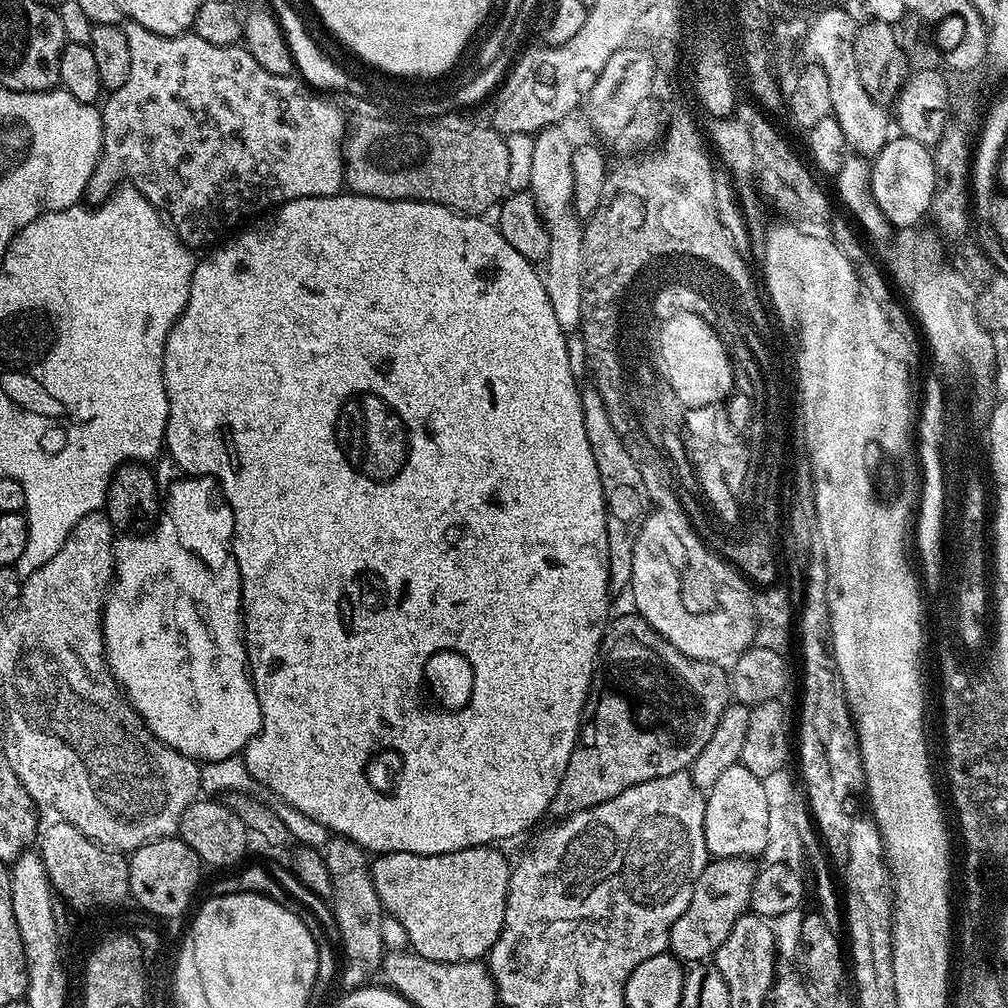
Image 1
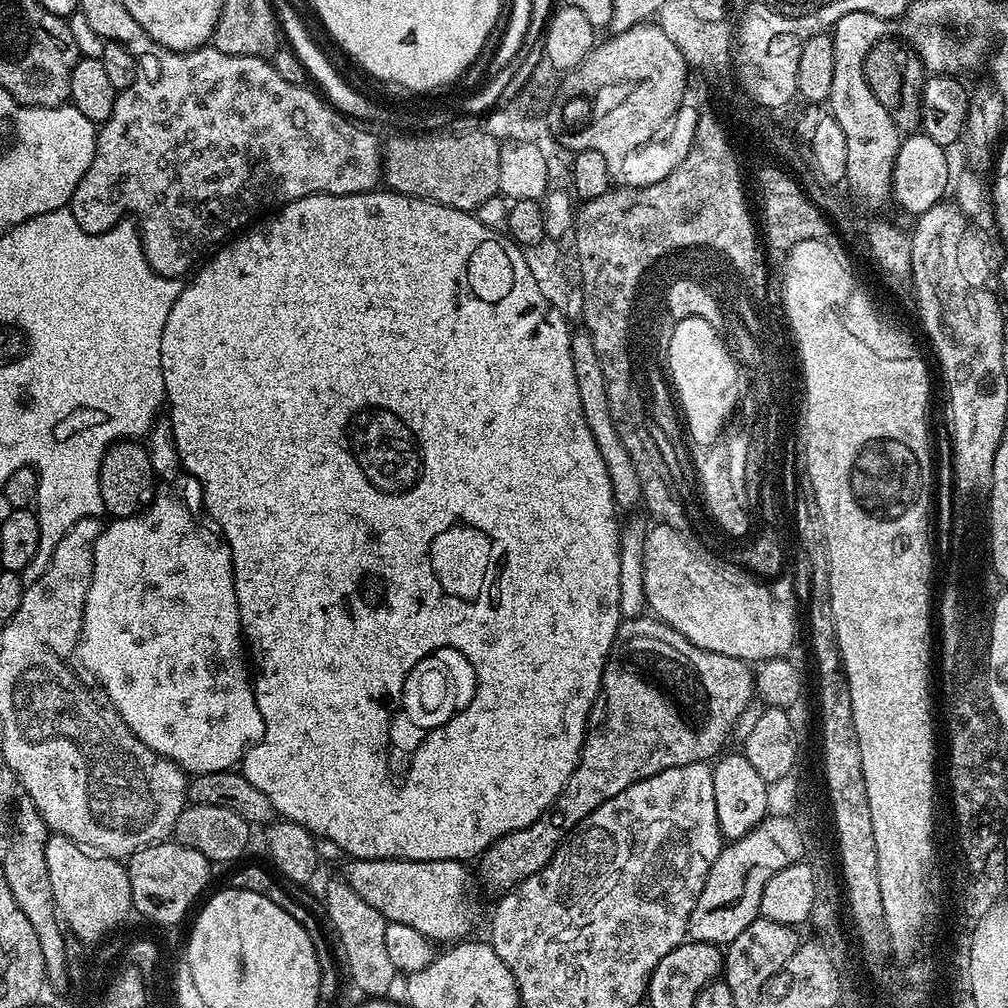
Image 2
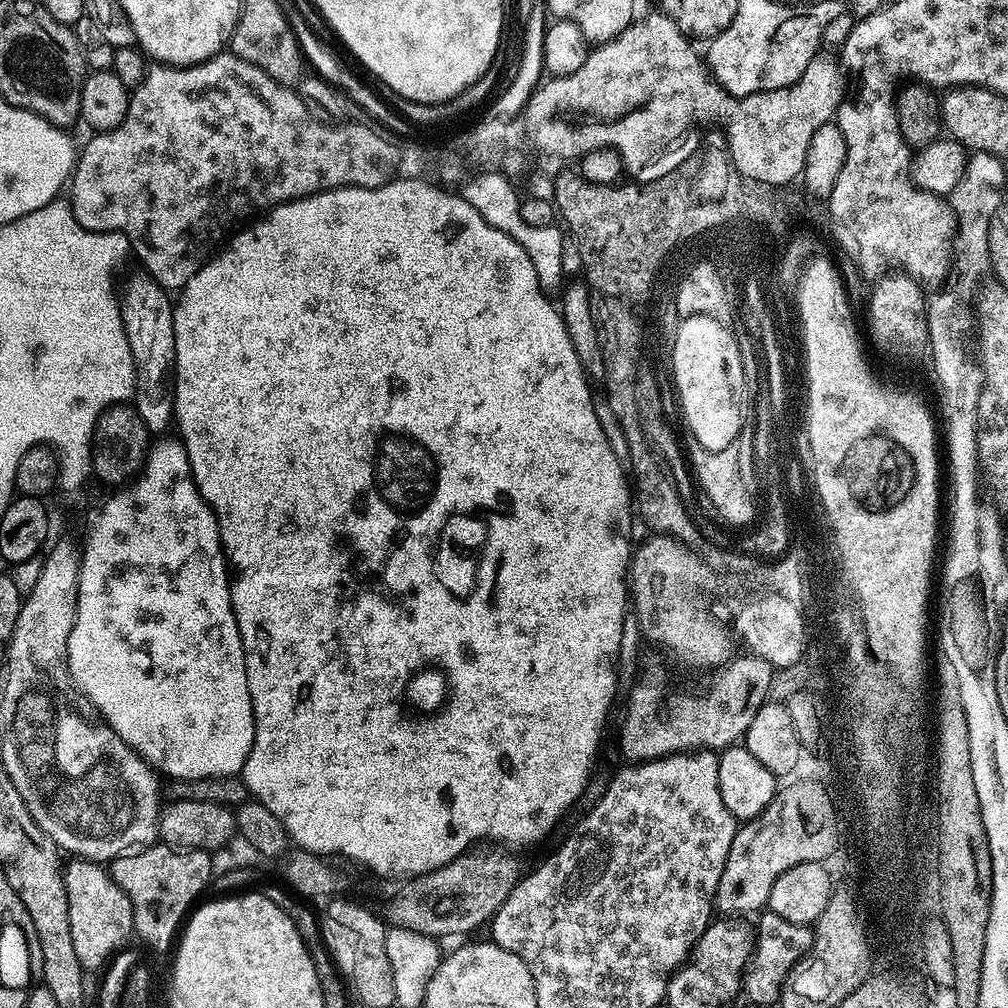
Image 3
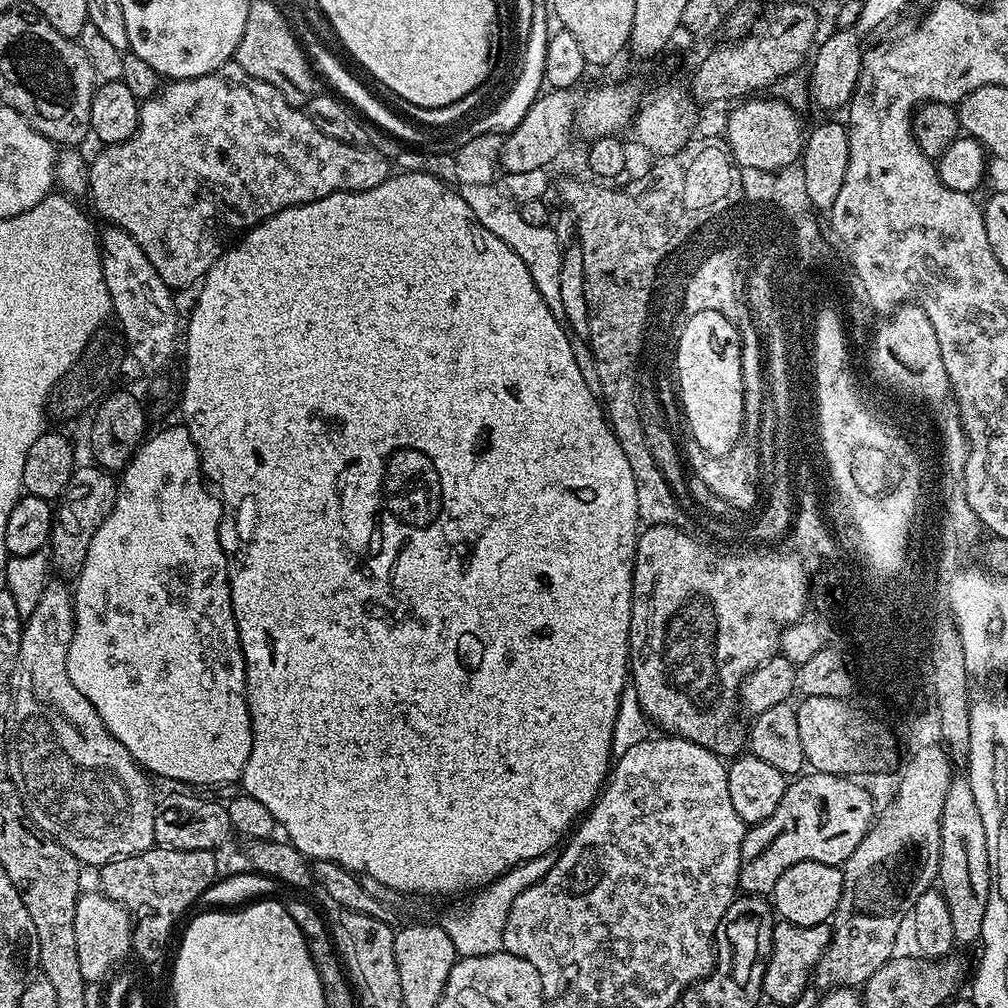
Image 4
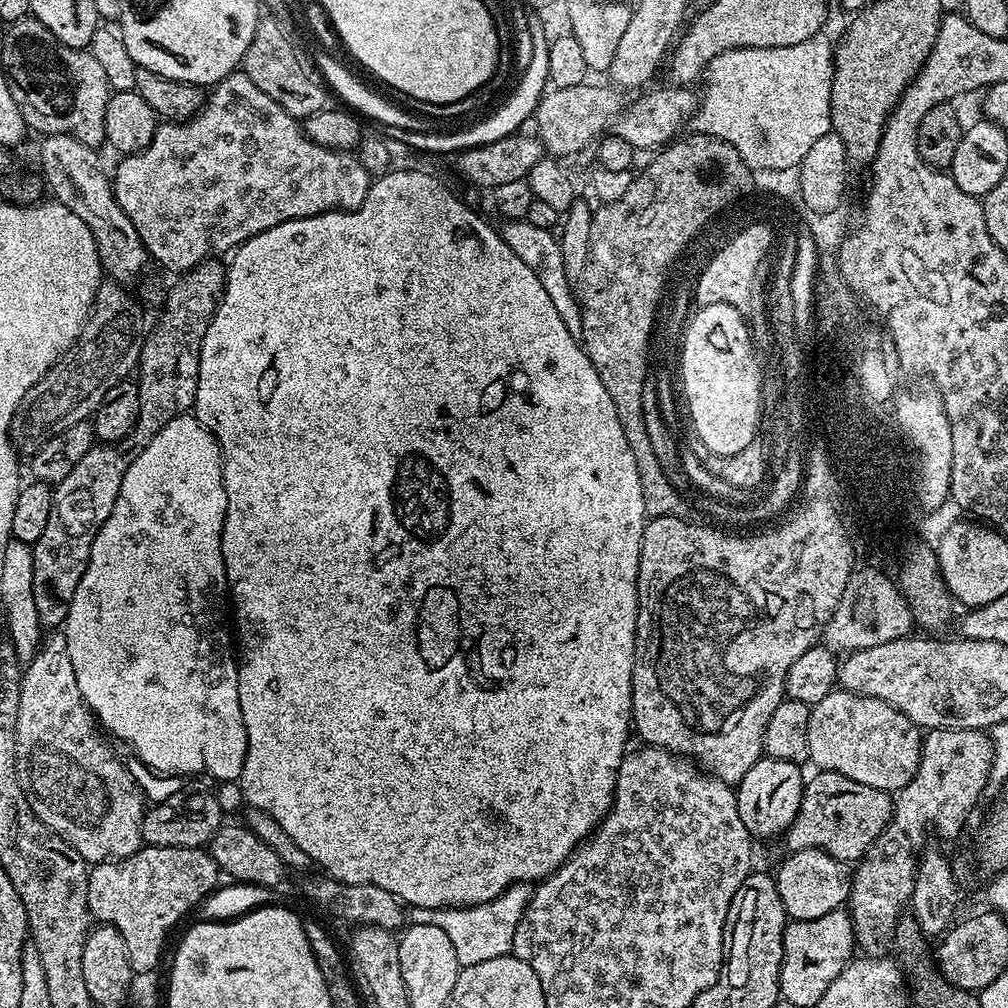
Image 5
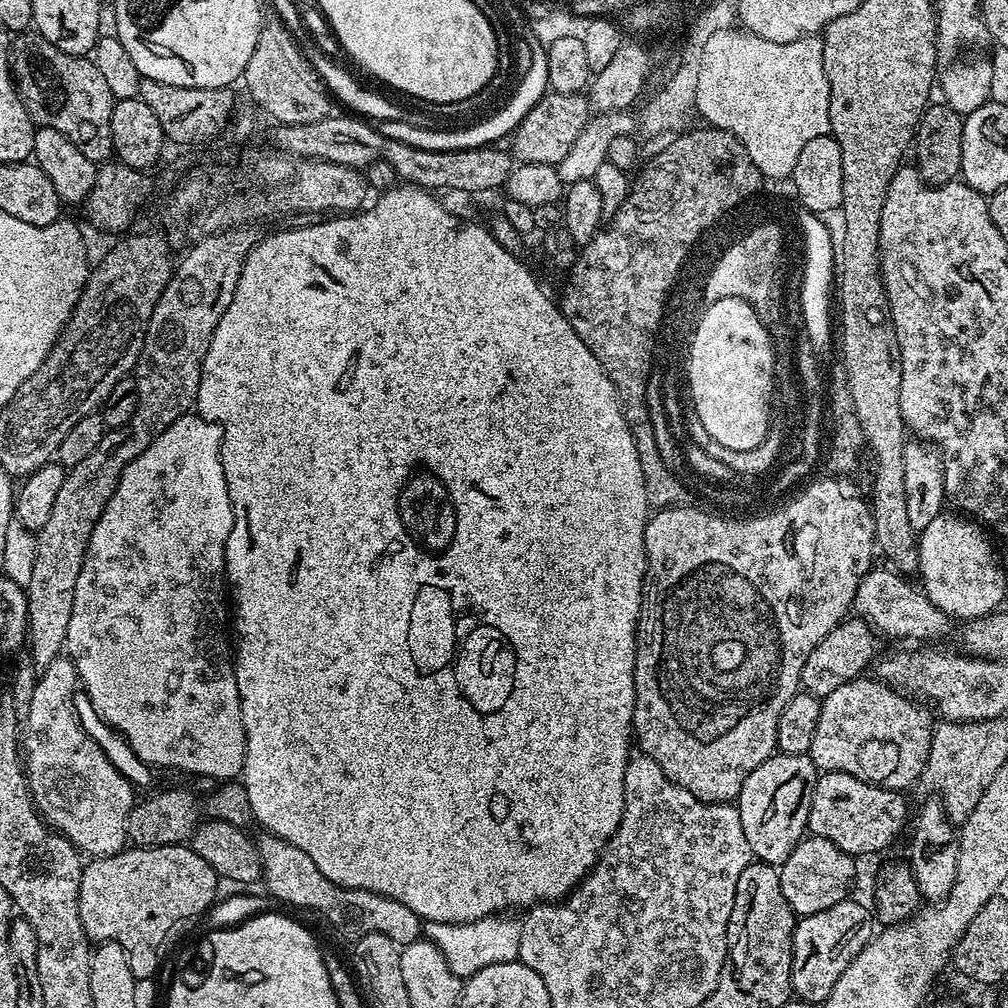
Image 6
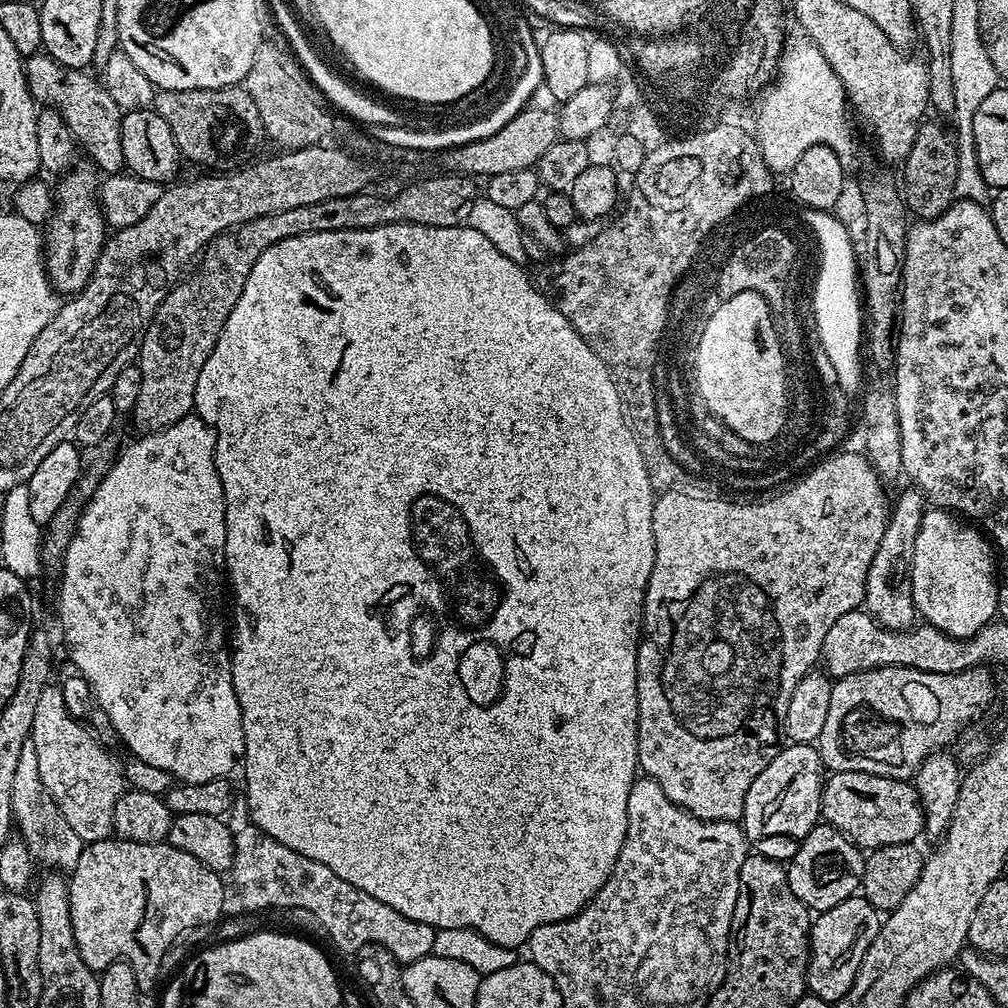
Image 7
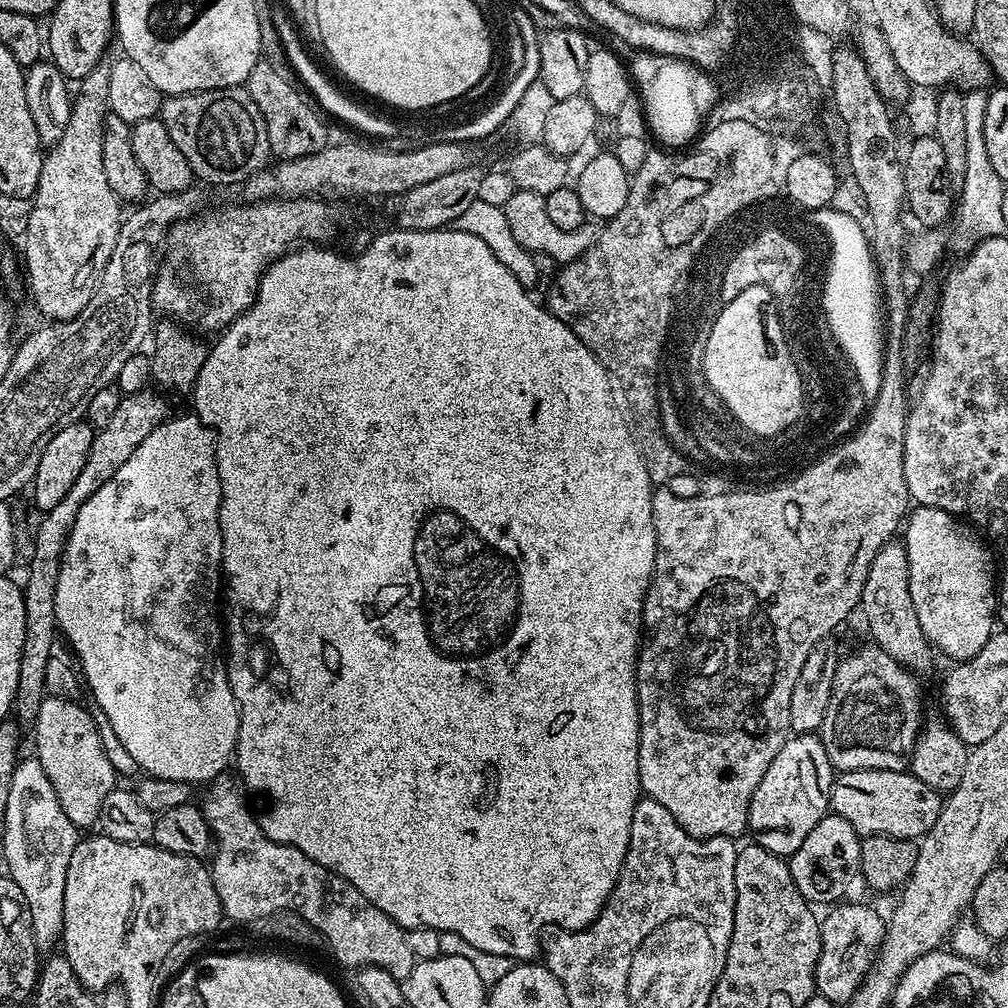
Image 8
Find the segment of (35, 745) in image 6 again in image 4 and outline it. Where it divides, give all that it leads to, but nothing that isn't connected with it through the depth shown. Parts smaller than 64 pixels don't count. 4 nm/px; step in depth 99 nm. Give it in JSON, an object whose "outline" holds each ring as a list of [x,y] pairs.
{"outline":[[[48,582],[40,603],[35,607],[34,612],[23,621],[20,633],[20,657],[23,659],[24,669],[21,669],[23,676],[21,676],[20,698],[17,700],[16,708],[17,727],[15,735],[6,744],[8,749],[8,772],[11,774],[14,786],[22,798],[24,809],[28,811],[32,821],[40,829],[48,833],[49,836],[55,836],[57,842],[70,854],[74,854],[81,865],[88,866],[88,864],[93,864],[93,866],[99,866],[109,864],[111,860],[119,860],[121,856],[139,856],[141,852],[156,844],[154,822],[156,821],[158,804],[152,800],[149,777],[146,775],[145,769],[136,763],[136,759],[132,757],[130,750],[126,750],[126,746],[122,746],[122,742],[118,742],[118,738],[114,738],[114,734],[110,734],[110,730],[106,730],[102,718],[98,718],[98,710],[94,710],[94,706],[90,706],[90,702],[82,694],[82,690],[78,690],[78,686],[74,686],[74,682],[70,682],[68,651],[70,650],[72,635],[75,633],[74,596],[70,591],[69,585],[67,588],[64,584]]]}

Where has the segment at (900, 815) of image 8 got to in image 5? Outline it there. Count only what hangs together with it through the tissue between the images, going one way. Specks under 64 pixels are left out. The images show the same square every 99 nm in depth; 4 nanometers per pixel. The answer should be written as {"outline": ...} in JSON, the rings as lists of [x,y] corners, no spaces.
{"outline":[[[820,770],[815,774],[813,780],[811,777],[805,783],[800,809],[788,827],[789,849],[797,852],[803,848],[820,848],[839,860],[856,862],[887,827],[892,816],[893,797],[837,772]]]}

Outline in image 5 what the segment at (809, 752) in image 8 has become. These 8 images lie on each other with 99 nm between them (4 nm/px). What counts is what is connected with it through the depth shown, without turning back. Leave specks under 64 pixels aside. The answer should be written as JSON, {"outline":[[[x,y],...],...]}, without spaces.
{"outline":[[[762,758],[742,778],[735,789],[738,814],[742,818],[742,826],[757,841],[768,840],[771,836],[783,837],[800,809],[804,797],[806,776],[803,776],[801,765],[791,764],[785,760]]]}

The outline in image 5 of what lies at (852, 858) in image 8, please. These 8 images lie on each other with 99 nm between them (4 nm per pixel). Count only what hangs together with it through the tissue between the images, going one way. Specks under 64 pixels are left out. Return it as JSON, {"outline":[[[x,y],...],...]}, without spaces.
{"outline":[[[803,848],[788,854],[788,857],[781,862],[780,869],[774,872],[774,879],[778,898],[789,917],[792,920],[809,920],[810,918],[822,918],[822,914],[830,914],[834,909],[844,908],[847,905],[848,896],[851,894],[852,875],[845,861],[826,854],[820,848]]]}

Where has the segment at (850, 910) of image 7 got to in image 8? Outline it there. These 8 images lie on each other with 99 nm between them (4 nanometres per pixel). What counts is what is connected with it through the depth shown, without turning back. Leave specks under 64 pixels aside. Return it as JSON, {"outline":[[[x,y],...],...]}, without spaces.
{"outline":[[[841,903],[833,907],[828,917],[823,917],[820,926],[820,953],[816,967],[817,993],[837,1006],[847,1005],[860,988],[860,983],[872,969],[876,954],[884,942],[885,917],[880,917],[864,904]]]}

